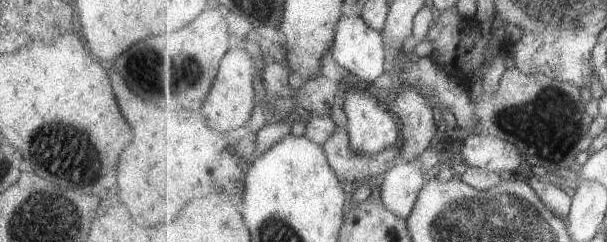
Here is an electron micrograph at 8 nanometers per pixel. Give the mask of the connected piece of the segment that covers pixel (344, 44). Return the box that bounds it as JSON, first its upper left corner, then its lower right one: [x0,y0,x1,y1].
[331,16,389,83]

